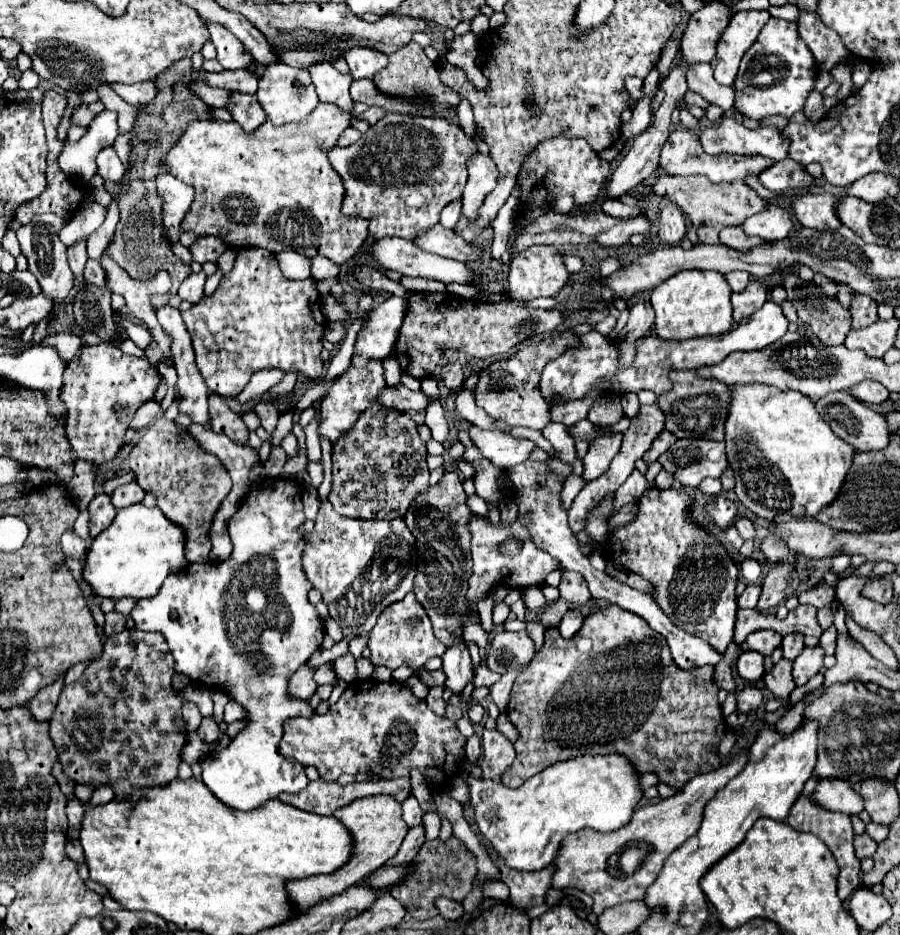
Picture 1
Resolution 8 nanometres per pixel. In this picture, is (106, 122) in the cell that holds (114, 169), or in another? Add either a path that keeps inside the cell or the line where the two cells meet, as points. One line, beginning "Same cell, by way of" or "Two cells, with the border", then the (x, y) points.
Two cells, with the border (97, 173), (96, 160), (98, 154), (104, 148), (107, 148), (108, 146), (113, 146)

